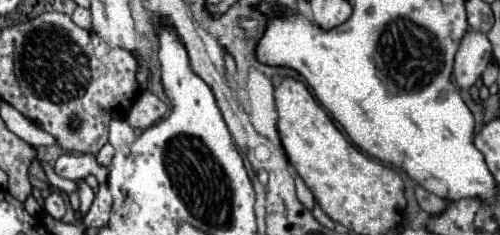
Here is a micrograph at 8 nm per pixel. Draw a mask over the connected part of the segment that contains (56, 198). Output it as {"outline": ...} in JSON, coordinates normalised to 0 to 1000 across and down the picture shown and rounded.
{"outline":[[[102,821],[86,864],[90,906],[98,906],[106,932],[126,932],[130,915],[130,847],[122,821]]]}

